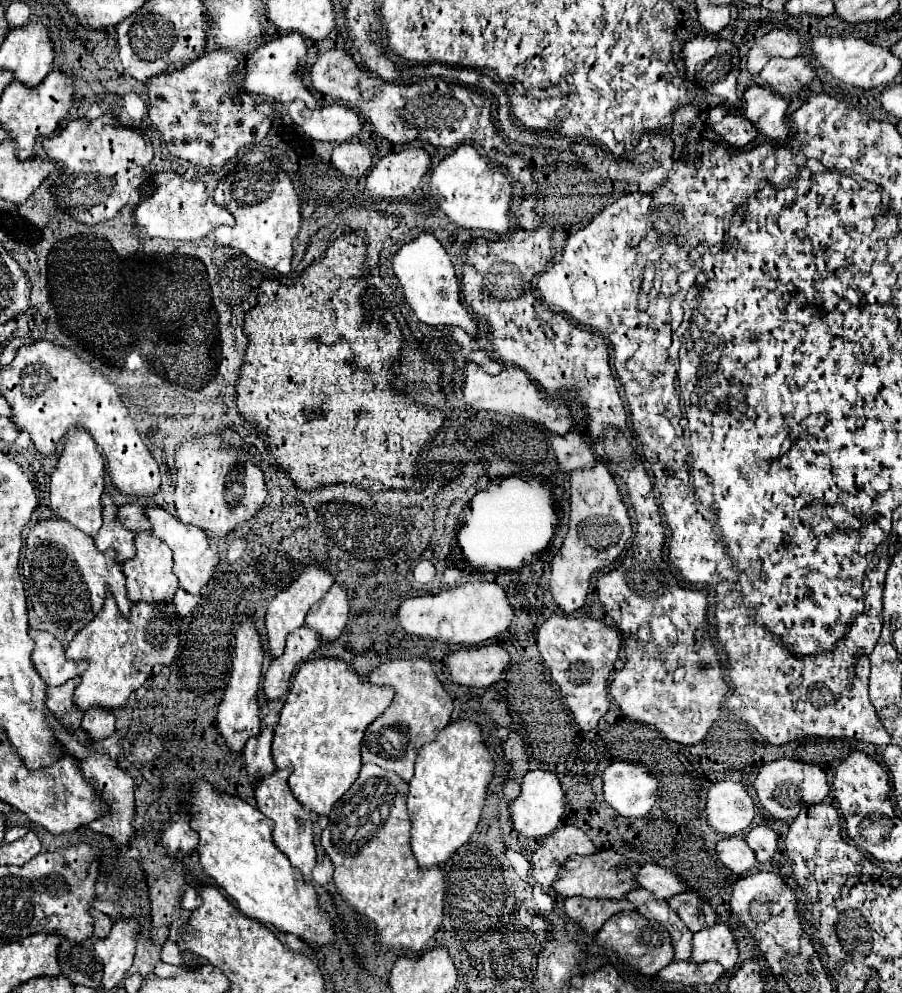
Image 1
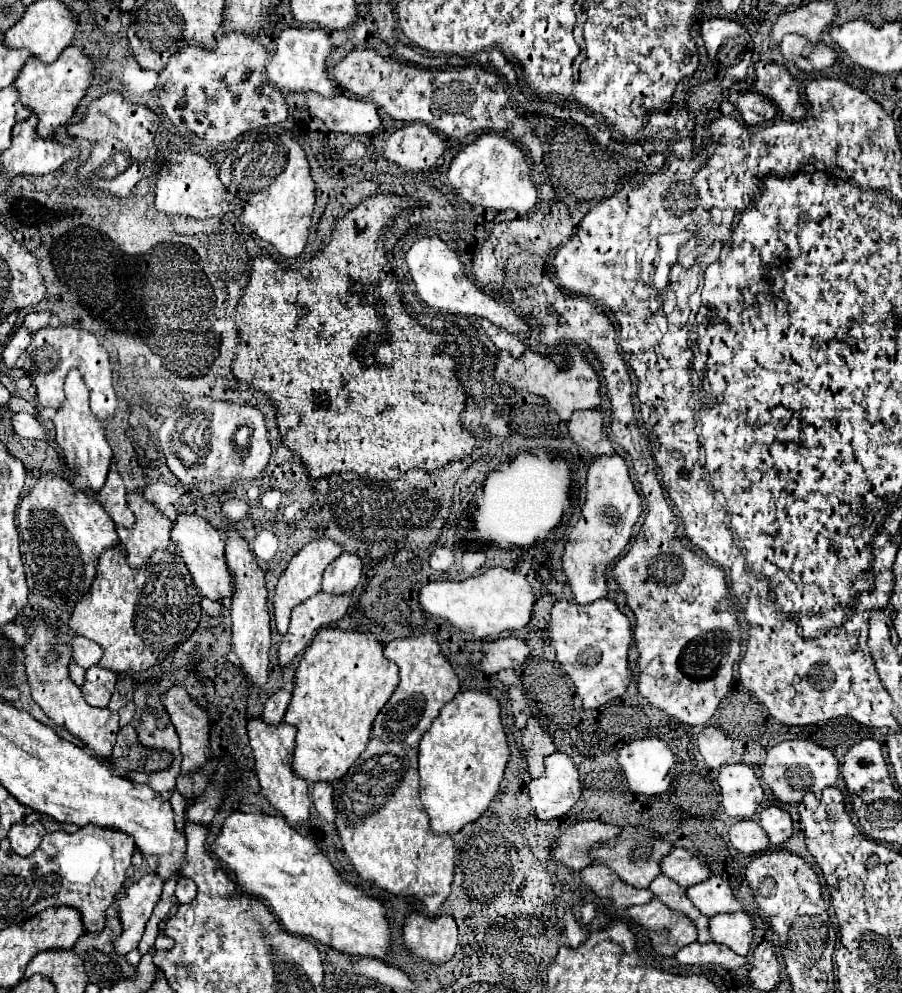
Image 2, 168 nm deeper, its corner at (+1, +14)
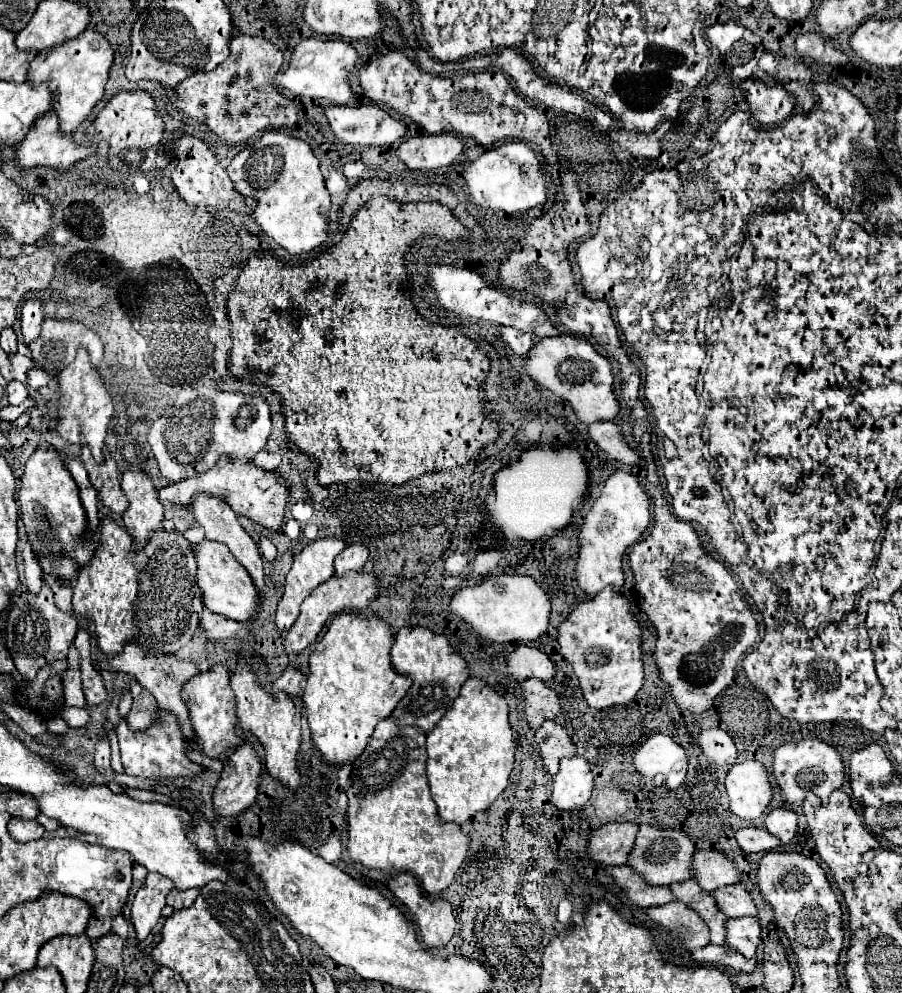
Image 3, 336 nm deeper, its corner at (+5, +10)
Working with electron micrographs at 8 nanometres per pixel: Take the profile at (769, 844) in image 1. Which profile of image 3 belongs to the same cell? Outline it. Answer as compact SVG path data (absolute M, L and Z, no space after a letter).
M776 808L776 810L772 810L772 812L766 816L764 826L768 828L770 834L774 834L774 836L780 838L784 844L788 844L788 842L796 836L798 816L796 816L796 812L792 812L792 810Z

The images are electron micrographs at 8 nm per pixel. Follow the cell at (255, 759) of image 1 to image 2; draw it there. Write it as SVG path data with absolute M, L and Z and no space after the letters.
M278 690L278 692L272 694L270 700L264 704L264 710L262 710L262 716L260 716L260 718L262 718L266 724L272 724L272 726L280 724L282 718L284 718L284 712L286 712L286 706L288 706L290 698L292 698L292 694L290 694L288 690Z

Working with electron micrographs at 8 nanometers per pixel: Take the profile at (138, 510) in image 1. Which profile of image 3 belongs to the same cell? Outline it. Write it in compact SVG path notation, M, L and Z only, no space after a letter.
M222 456L222 460L218 460L216 466L212 466L210 470L162 488L158 492L158 498L162 502L168 500L168 502L176 502L176 504L190 504L194 494L198 494L198 492L220 496L224 502L228 502L232 506L232 510L238 516L250 518L254 524L262 526L270 534L276 534L280 530L280 526L284 522L286 506L290 502L290 486L284 482L282 476L276 476L276 472L256 466L252 460L250 462L226 460L226 456Z

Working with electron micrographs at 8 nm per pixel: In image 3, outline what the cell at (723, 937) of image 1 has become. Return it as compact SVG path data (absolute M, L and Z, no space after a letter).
M730 918L726 922L726 944L736 948L742 956L754 958L760 944L760 920L758 918Z

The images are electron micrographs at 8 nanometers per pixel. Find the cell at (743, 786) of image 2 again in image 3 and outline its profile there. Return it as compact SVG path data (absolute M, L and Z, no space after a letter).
M762 762L734 764L726 776L730 810L744 818L756 820L772 802L772 784Z

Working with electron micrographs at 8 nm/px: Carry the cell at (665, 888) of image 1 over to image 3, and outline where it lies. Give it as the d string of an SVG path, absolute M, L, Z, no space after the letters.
M698 850L694 854L692 866L694 866L694 872L698 876L700 888L706 892L712 892L716 888L740 882L740 872L722 852Z

